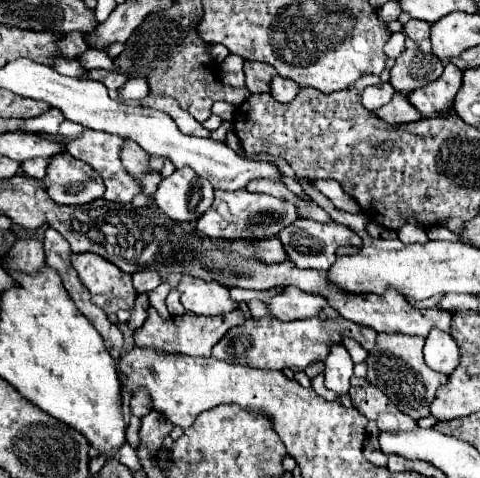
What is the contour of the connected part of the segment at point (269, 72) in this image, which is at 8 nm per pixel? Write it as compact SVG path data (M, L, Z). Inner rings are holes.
M245 61L243 63L243 73L245 73L247 89L251 93L267 93L269 91L269 81L275 75L275 69L267 67L267 63Z

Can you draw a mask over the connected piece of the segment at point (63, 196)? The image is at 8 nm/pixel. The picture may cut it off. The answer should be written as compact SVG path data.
M55 155L49 161L43 185L59 205L85 205L103 197L103 179L71 155Z

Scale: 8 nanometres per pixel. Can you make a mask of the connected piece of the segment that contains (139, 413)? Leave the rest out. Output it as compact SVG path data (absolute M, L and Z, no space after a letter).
M147 391L135 393L135 397L131 397L129 407L131 407L131 413L133 413L135 417L143 419L143 417L147 415L147 411L149 411L149 407L147 407Z

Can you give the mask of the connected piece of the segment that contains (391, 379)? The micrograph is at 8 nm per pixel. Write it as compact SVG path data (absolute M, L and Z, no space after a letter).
M379 333L375 347L367 357L367 375L365 379L379 387L391 403L405 415L421 419L429 415L429 403L441 383L447 383L447 375L429 369L423 361L423 337L403 335L403 333Z

